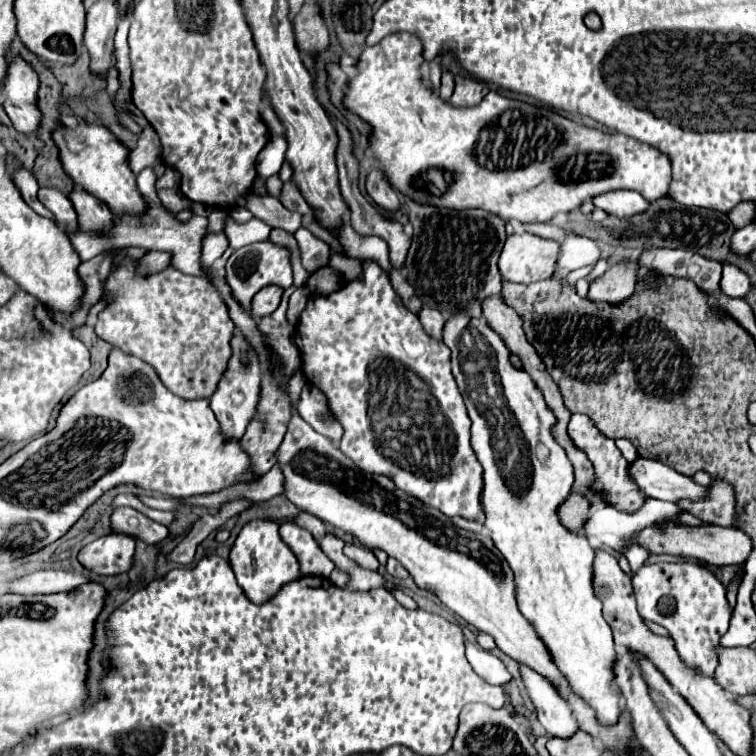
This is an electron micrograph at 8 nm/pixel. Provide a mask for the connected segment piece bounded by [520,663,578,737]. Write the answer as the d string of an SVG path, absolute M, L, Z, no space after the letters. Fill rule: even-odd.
M520 663L520 677L542 727L554 737L572 737L578 731L578 723L558 689L544 675L524 663Z

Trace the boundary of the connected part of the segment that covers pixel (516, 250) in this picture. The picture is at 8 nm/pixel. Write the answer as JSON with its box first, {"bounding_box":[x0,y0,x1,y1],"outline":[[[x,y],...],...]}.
{"bounding_box":[498,233,558,283],"outline":[[[532,233],[510,235],[498,259],[498,269],[506,281],[534,283],[556,273],[558,241],[542,239]]]}

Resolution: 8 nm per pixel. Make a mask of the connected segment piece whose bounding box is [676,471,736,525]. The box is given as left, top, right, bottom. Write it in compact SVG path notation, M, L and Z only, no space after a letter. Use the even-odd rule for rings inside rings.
M698 471L692 479L702 487L710 487L708 499L700 499L700 501L692 501L692 503L690 503L690 499L682 499L676 505L682 507L684 511L692 513L694 517L698 517L704 523L714 523L714 525L732 525L735 523L736 501L732 485L708 477L704 471Z

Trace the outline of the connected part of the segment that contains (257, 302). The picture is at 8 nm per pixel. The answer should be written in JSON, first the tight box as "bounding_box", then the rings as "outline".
{"bounding_box":[250,285,282,319],"outline":[[[276,285],[260,289],[260,293],[252,299],[252,307],[250,307],[252,315],[256,315],[256,319],[272,315],[280,305],[280,297],[282,297],[282,289]]]}

